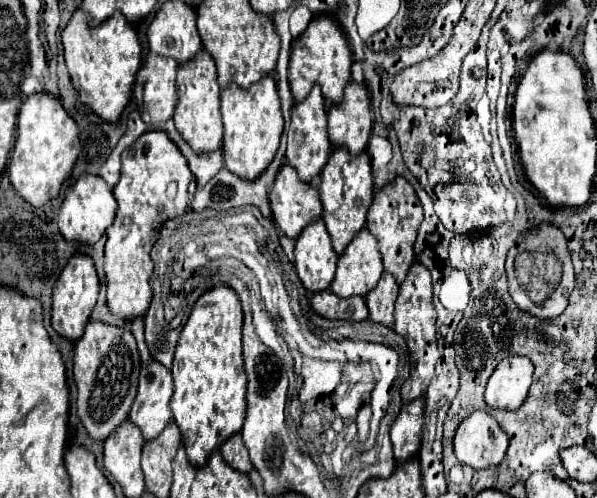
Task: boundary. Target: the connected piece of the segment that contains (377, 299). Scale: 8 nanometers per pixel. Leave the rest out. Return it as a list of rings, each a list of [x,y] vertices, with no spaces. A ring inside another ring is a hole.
[[[382,273],[378,287],[366,295],[368,319],[374,323],[392,327],[394,325],[394,303],[398,297],[398,285],[390,273]]]

